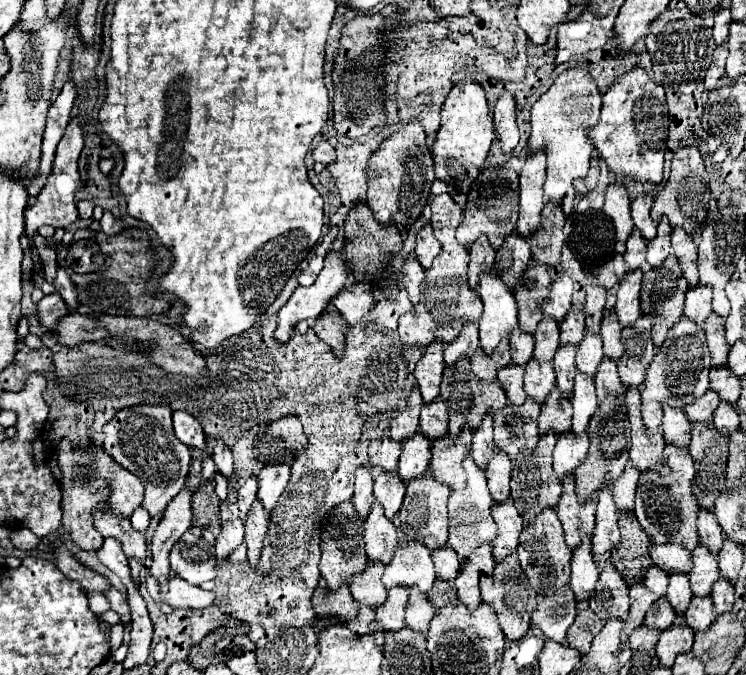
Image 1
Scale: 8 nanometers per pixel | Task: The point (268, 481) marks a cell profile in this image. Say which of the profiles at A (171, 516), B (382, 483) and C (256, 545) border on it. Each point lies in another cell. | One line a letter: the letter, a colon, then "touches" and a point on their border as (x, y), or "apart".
A: apart
B: apart
C: touches (262, 507)

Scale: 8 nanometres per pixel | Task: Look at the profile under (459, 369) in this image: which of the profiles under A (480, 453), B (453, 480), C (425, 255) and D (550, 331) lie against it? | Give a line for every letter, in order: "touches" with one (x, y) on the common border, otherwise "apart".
A: touches (481, 421)
B: touches (459, 432)
C: apart
D: apart

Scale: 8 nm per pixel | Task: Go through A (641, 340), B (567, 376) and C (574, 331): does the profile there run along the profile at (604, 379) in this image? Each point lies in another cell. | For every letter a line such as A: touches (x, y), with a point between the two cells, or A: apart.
A: touches (618, 373)
B: apart
C: apart

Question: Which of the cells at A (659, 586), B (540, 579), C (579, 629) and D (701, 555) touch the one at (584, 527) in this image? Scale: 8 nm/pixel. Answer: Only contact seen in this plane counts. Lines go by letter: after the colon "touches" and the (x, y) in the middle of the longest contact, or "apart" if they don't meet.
A: apart
B: touches (562, 530)
C: apart
D: apart

